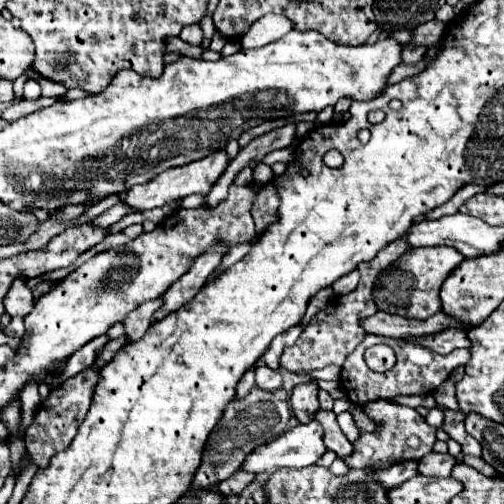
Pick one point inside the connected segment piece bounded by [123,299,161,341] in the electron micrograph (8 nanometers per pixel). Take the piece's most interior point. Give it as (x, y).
(137, 322)

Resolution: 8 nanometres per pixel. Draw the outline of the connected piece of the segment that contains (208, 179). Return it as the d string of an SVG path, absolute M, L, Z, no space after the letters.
M215 151L215 155L207 155L207 159L199 159L195 163L187 163L187 167L171 167L171 169L159 173L155 179L147 181L147 183L131 187L127 191L127 197L123 199L123 203L127 203L137 213L141 213L141 211L147 211L147 209L163 207L165 203L169 203L173 199L183 199L183 197L187 197L191 193L207 193L211 189L211 185L223 173L227 163L229 163L227 153L225 151Z

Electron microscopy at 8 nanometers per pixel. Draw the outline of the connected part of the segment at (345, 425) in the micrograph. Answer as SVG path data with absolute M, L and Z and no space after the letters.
M343 412L337 415L337 422L351 443L354 443L359 438L359 430L356 423L349 412Z

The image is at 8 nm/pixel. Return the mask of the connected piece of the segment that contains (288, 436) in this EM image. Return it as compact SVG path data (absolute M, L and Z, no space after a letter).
M309 421L305 425L297 425L283 435L279 435L275 441L257 447L251 451L241 469L251 473L261 473L267 469L281 469L281 467L293 467L301 469L307 465L317 463L317 459L327 451L323 445L323 429L319 423Z

